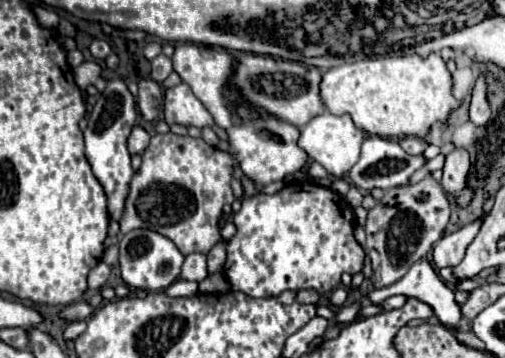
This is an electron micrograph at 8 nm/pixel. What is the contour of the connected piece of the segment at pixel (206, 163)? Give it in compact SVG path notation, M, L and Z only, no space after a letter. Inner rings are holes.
M172 132L152 136L150 146L146 148L142 156L142 166L130 182L124 214L120 218L120 232L126 234L136 228L148 228L170 238L182 254L192 254L192 252L208 254L212 246L222 242L222 234L220 234L222 206L234 202L234 194L230 186L232 164L234 164L234 158L228 152L208 146L202 138L194 140L190 136L176 136Z

